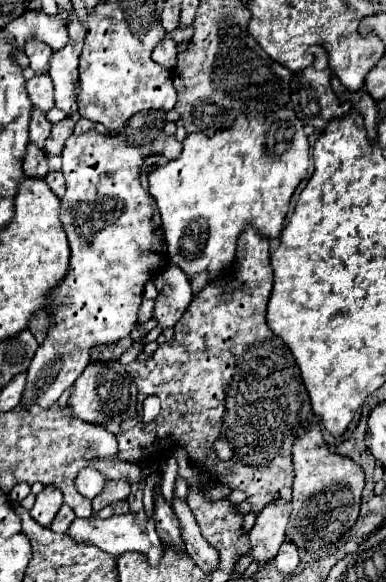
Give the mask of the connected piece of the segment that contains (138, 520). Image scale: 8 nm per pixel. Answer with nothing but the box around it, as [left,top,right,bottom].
[67,482,165,566]

